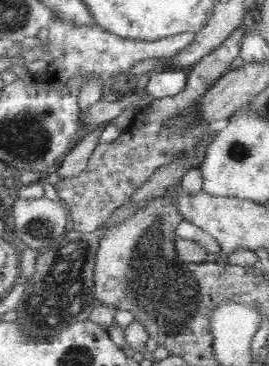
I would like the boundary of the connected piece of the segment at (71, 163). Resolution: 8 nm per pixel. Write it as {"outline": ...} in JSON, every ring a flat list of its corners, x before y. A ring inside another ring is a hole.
{"outline":[[95,127,87,130,85,136,61,158,61,160,63,159,61,166,55,169,60,178,75,176,88,166,91,155,95,152,96,146,99,146,104,129,103,127]]}

